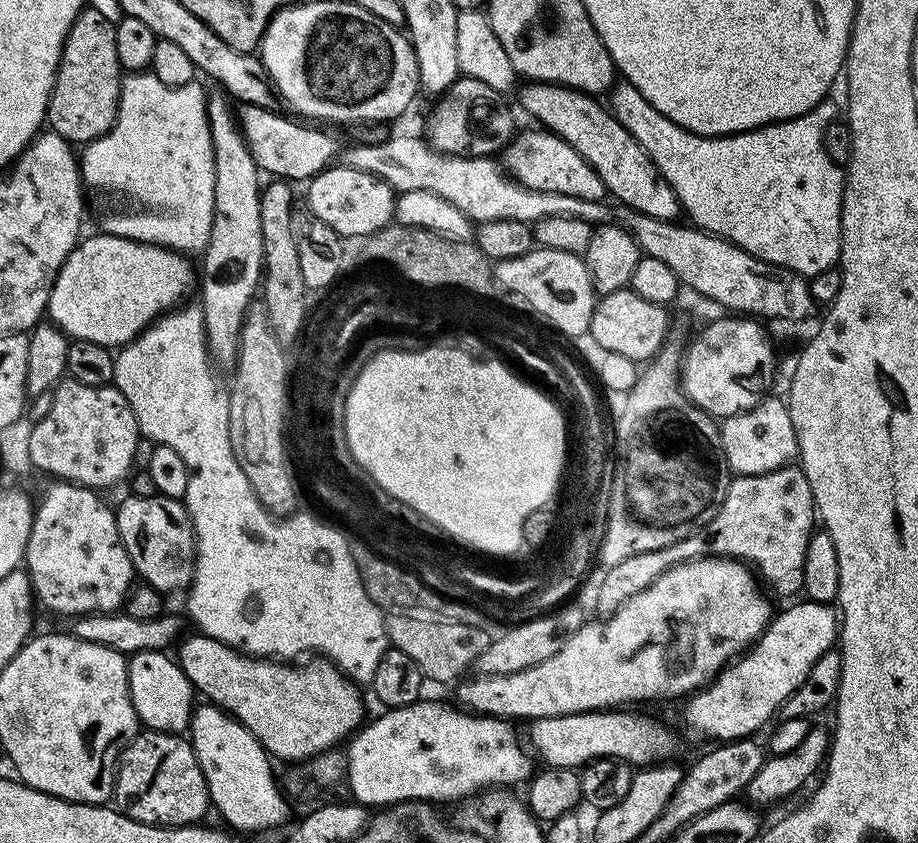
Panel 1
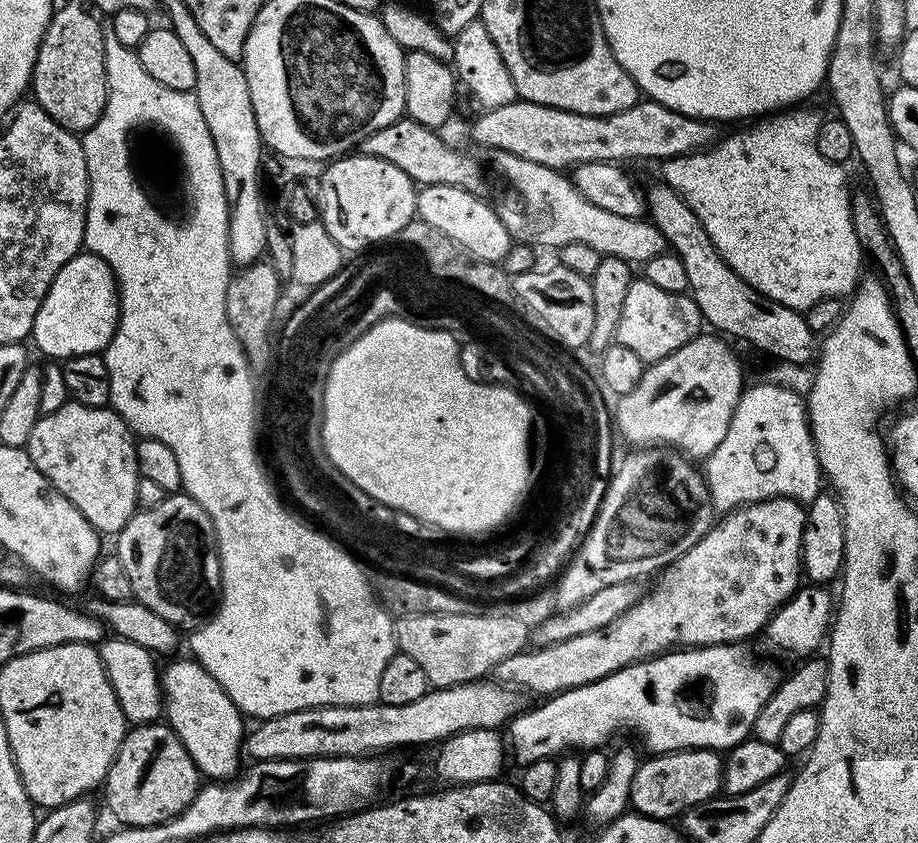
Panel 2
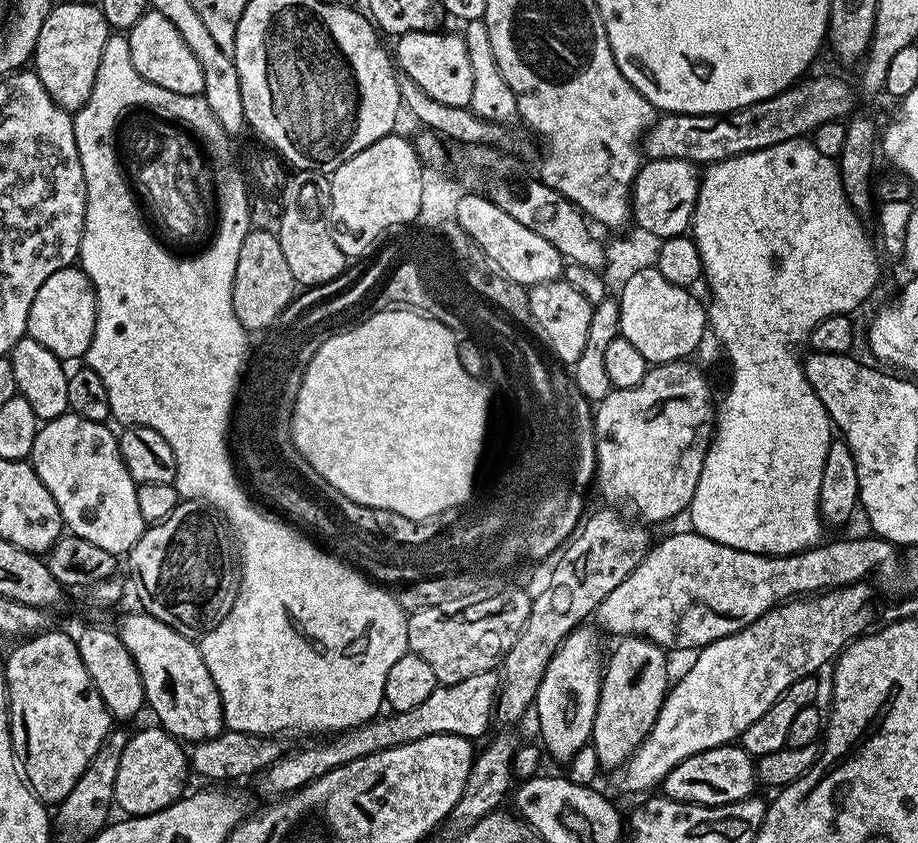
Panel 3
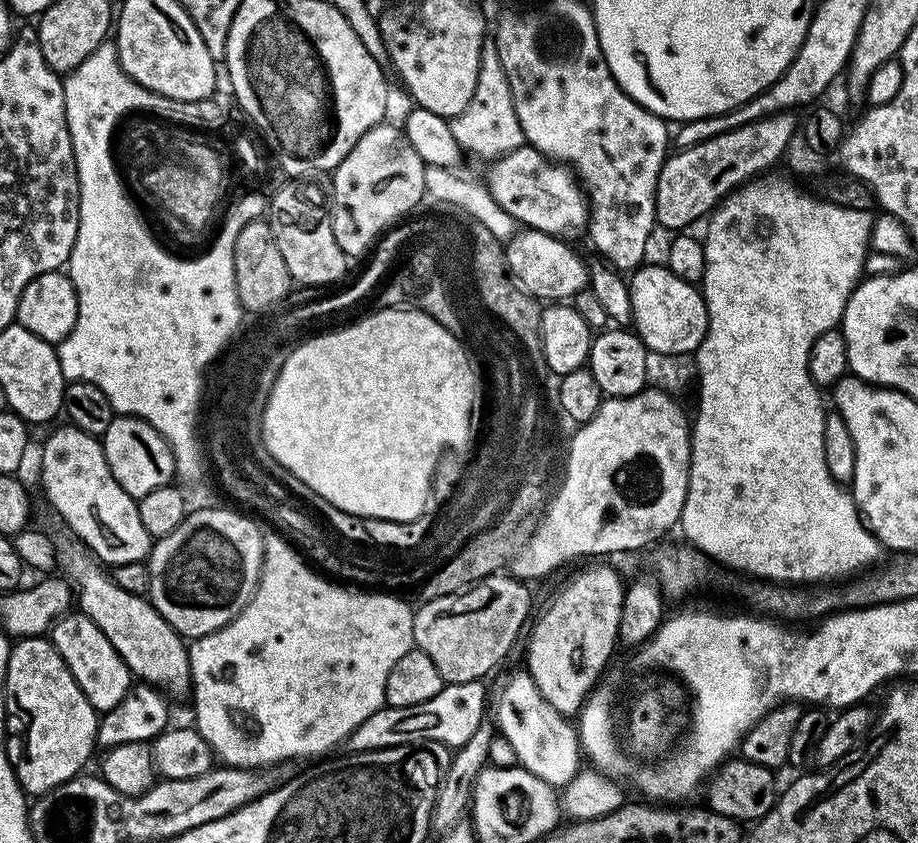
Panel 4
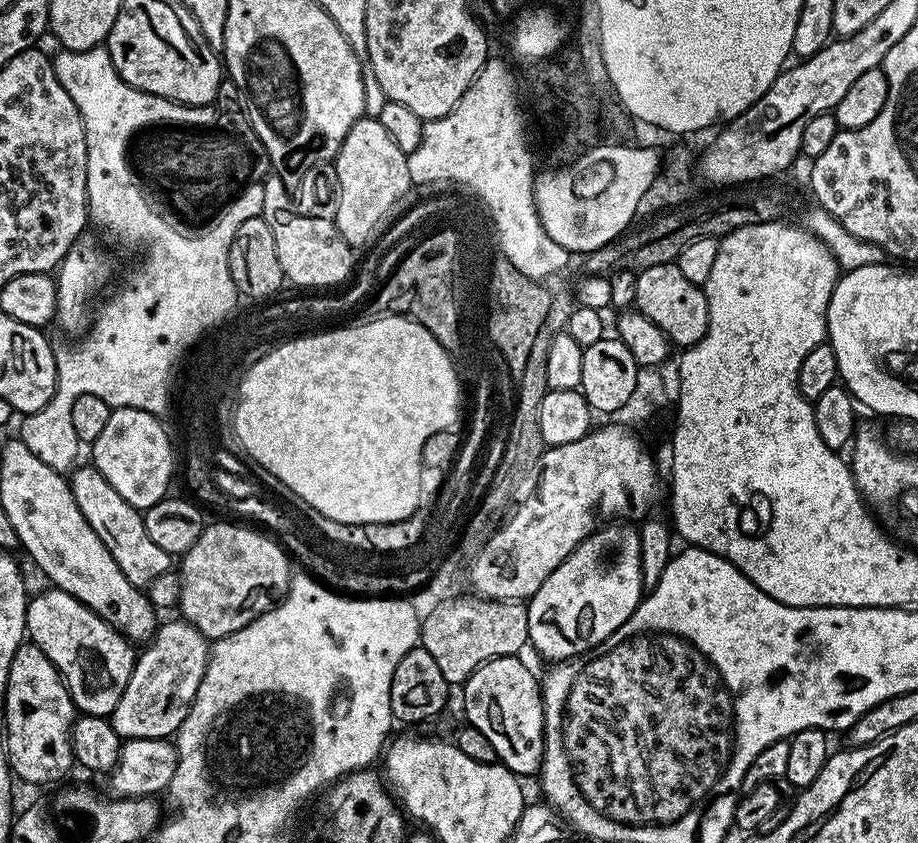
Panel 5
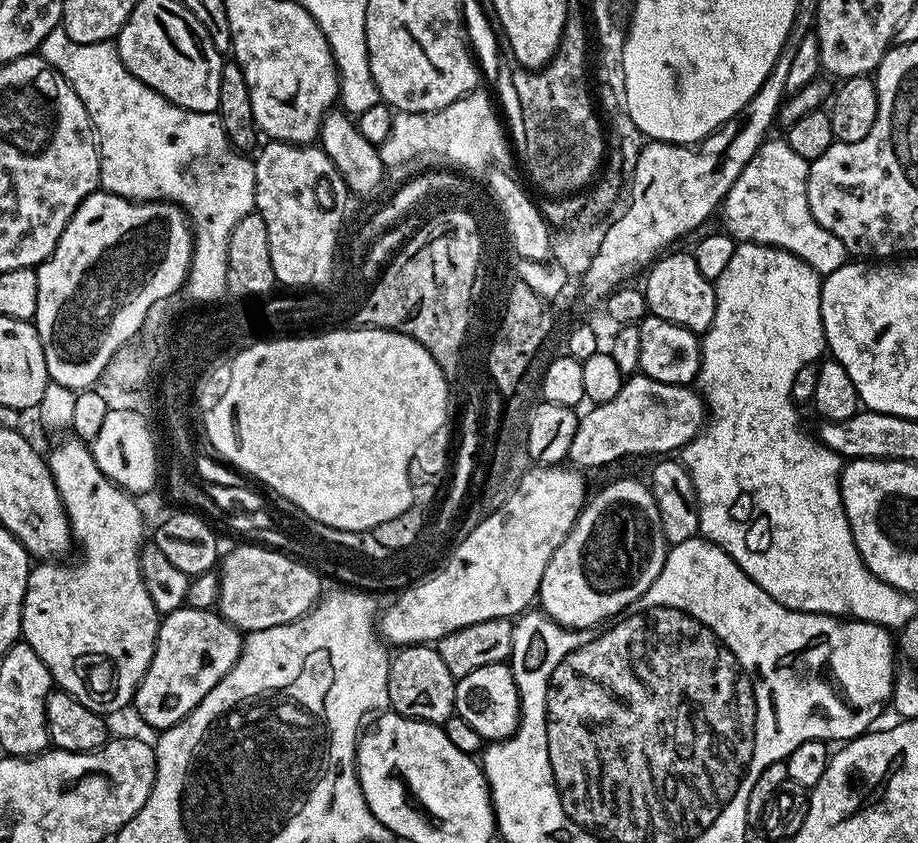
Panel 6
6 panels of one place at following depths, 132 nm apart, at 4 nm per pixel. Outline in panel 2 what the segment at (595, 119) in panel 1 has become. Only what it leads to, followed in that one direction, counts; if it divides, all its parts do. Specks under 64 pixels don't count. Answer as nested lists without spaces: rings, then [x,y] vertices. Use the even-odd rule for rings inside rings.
[[[657,182],[652,189],[647,189],[646,212],[660,229],[665,245],[682,258],[682,266],[686,266],[688,292],[698,306],[703,323],[712,327],[709,329],[733,341],[745,340],[758,351],[777,356],[788,364],[804,364],[808,359],[813,359],[814,334],[808,325],[807,315],[790,306],[782,306],[782,302],[766,298],[754,290],[754,286],[738,278],[722,254],[718,254],[714,242],[710,242],[710,234],[706,234],[706,226],[698,222],[698,214],[690,210],[690,206],[670,185]]]

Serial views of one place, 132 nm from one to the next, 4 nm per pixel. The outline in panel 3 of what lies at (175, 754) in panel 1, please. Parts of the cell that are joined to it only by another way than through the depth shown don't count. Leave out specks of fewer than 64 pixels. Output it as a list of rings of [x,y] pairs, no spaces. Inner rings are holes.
[[[153,726],[153,728],[144,728],[141,732],[132,732],[129,735],[126,746],[122,750],[122,762],[118,762],[118,778],[114,778],[114,804],[117,809],[121,808],[121,813],[127,814],[128,816],[145,816],[146,814],[154,814],[158,810],[162,810],[166,806],[170,806],[176,800],[179,800],[181,796],[185,795],[186,787],[184,783],[187,782],[188,776],[190,777],[190,764],[186,759],[186,748],[181,741],[177,740],[176,737],[172,736],[167,730],[159,726]]]

